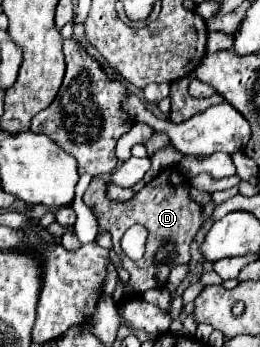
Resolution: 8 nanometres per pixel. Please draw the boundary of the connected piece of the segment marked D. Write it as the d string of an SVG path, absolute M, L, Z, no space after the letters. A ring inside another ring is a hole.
M167 167L127 203L111 201L107 197L105 187L107 183L103 177L93 177L91 185L83 193L83 203L93 211L95 217L99 217L101 229L109 231L111 237L121 237L133 223L141 223L149 233L147 251L143 259L131 261L127 255L117 253L121 257L123 267L131 273L129 281L135 287L135 295L143 295L151 287L165 285L167 275L173 269L173 259L175 259L175 267L189 263L189 245L203 223L203 207L189 197L189 189L191 189L189 179L177 167Z

